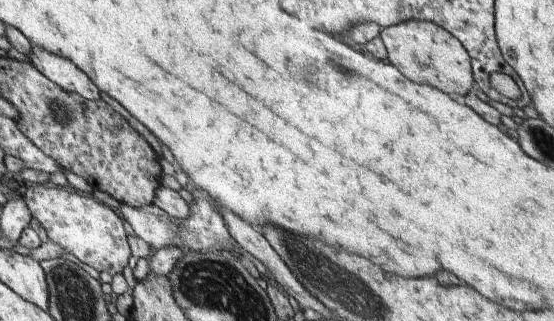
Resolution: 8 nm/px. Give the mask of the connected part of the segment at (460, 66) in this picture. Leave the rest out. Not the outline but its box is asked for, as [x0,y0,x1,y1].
[379,20,475,99]

